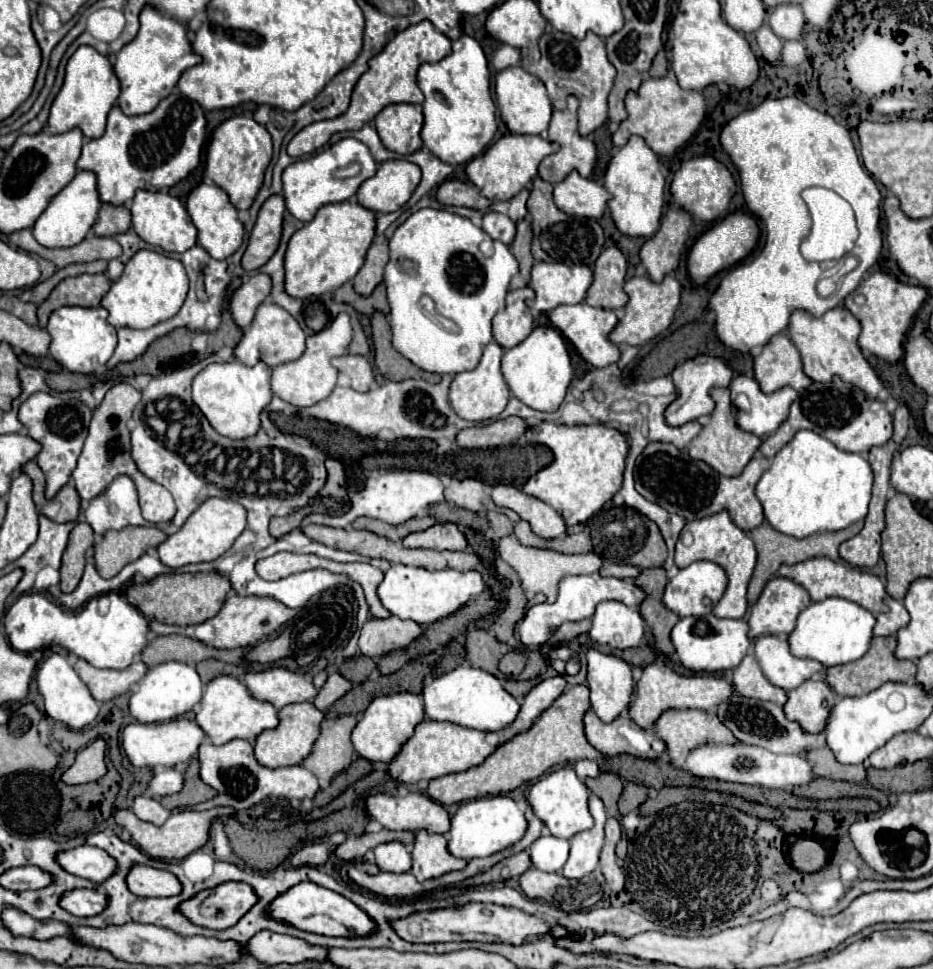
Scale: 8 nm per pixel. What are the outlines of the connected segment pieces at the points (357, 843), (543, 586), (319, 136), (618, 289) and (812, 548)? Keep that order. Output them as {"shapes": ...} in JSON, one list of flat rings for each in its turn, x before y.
{"shapes":[[[381,830,377,834,361,834,361,836,349,836,341,846,335,848,335,856,345,860,345,862,353,862,357,858,363,858,367,850,373,850,375,846,383,844,383,842,403,842,405,846,411,846,415,840,413,832,391,832,391,830]],[[505,536,499,540,499,556,519,574,521,578,521,586,525,592,543,592,547,596,549,602,555,602,555,590,557,584,563,576,571,576,571,574,595,574,601,568,601,558,593,552,589,554,561,554,555,550,539,550,539,548,529,548,519,544,519,540,515,536]],[[423,20,419,24,413,24,401,32,397,32,379,54,375,54,369,60,367,72,357,80,351,96,351,104,345,114,333,118,333,120,321,120,313,122,311,126,305,126,301,132,293,136,293,140,287,144,287,154,293,158,299,158,303,154,311,154,313,150,325,146,333,132,343,130,359,130,365,124,369,124,385,106,389,104,421,104,423,92,417,86,417,70,425,62,439,62,447,54,451,54,451,40,441,34,429,20]],[[605,248,595,262,595,280,587,290,585,302,595,308,617,310,627,304,623,290,627,274,627,260,619,248]],[[763,522,761,526,753,528,749,532,751,540,755,542,755,548,757,548,757,566,755,566,755,572,753,572,753,578,749,582,749,588,747,588,747,602,749,606,759,598,763,586,769,582,769,578,777,572,777,568,781,564,797,564,797,562,803,562,807,558,819,558,819,556,827,556,835,562,839,562,839,544,845,542,847,538,853,538,859,530,863,528,863,522,855,522,855,526,849,526,847,530,839,530,839,534,815,534,815,538,791,538,787,534,779,534,777,530,773,530,767,522]]]}

